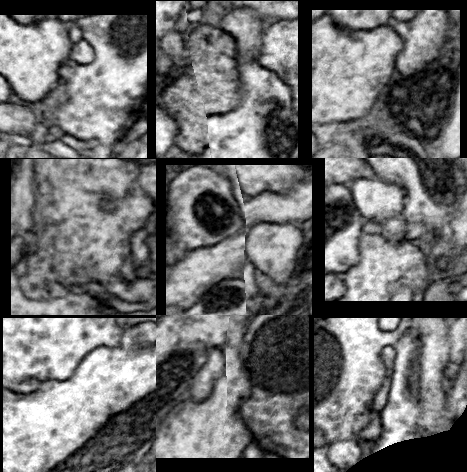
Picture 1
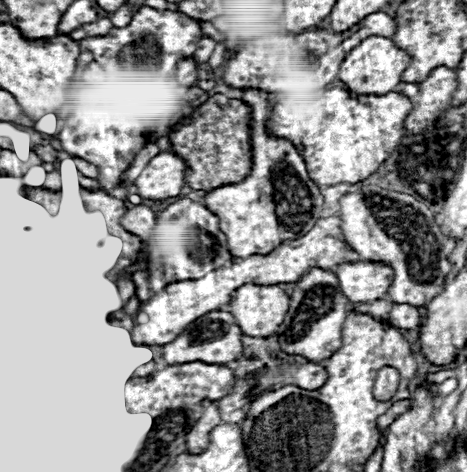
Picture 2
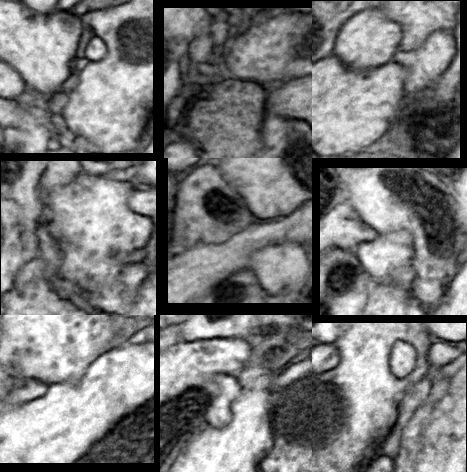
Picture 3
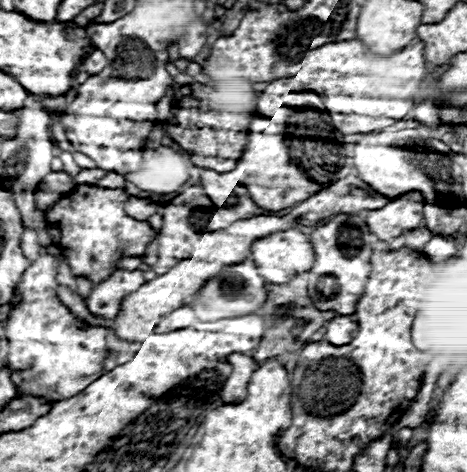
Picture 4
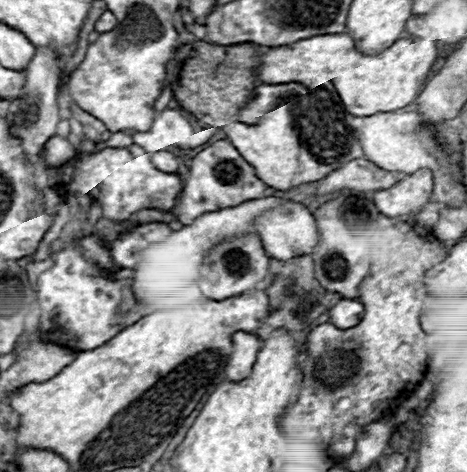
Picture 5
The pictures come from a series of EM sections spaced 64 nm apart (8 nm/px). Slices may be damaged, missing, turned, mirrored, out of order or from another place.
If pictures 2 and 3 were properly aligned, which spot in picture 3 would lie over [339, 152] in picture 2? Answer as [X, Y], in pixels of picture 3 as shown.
[340, 123]

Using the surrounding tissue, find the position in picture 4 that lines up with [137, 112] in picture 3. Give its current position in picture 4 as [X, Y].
[138, 126]

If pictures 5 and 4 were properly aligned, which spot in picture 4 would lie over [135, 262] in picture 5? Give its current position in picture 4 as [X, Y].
[108, 311]

